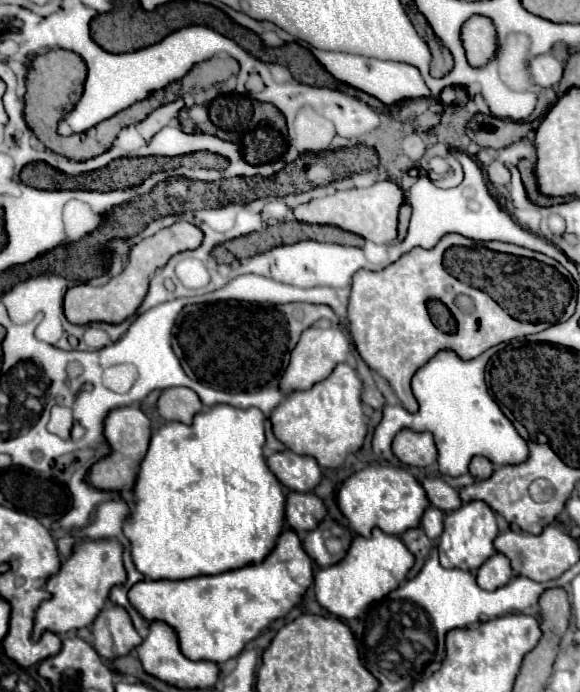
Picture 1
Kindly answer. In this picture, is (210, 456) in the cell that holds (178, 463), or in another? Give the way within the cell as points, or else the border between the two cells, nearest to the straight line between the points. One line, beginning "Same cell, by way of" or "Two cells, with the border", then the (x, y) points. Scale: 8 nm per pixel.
Same cell, by way of (185, 455)

